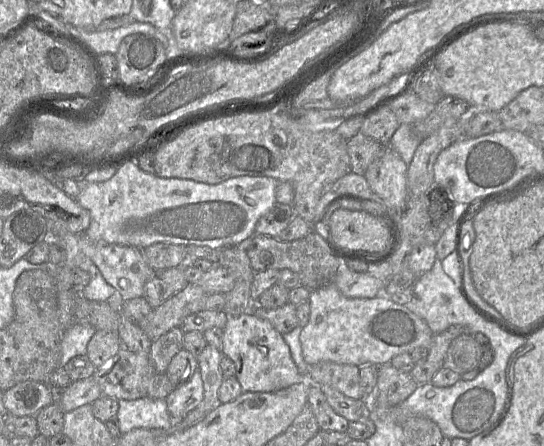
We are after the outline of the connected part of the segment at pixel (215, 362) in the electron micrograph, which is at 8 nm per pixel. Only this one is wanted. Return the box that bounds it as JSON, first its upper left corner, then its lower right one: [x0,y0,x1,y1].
[196,344,224,412]

